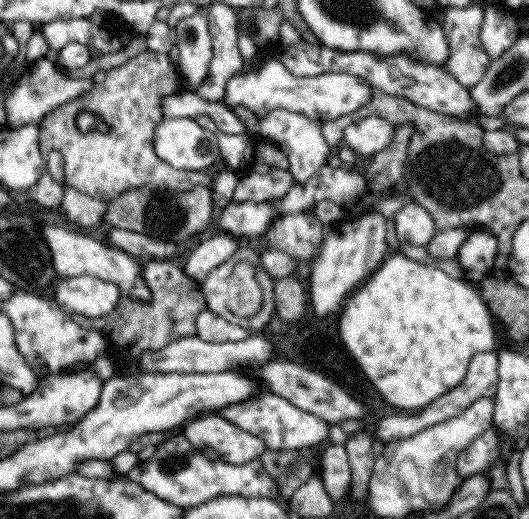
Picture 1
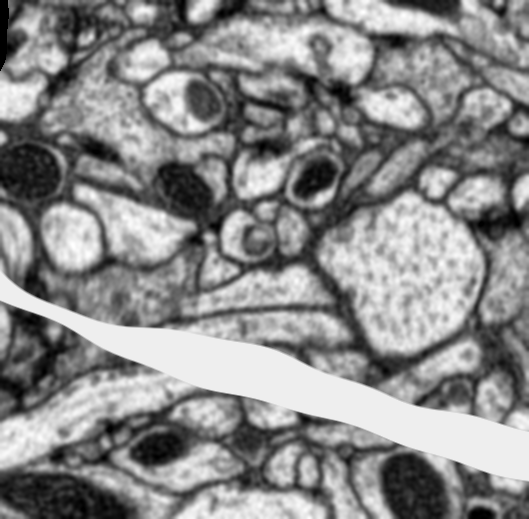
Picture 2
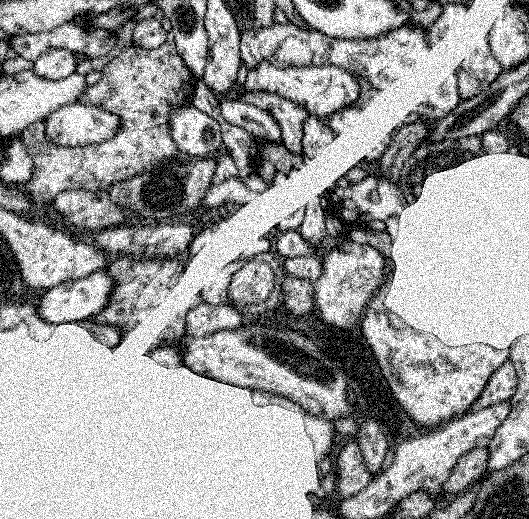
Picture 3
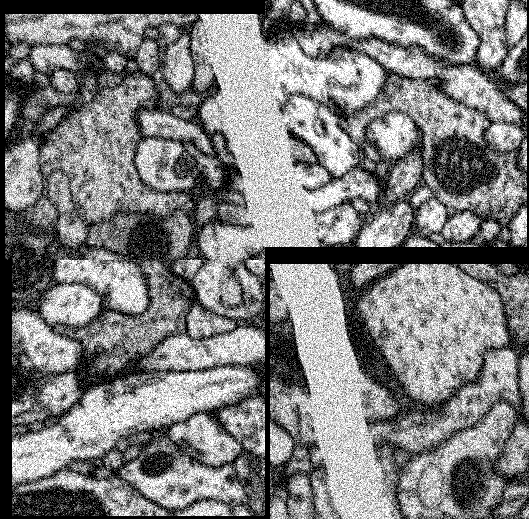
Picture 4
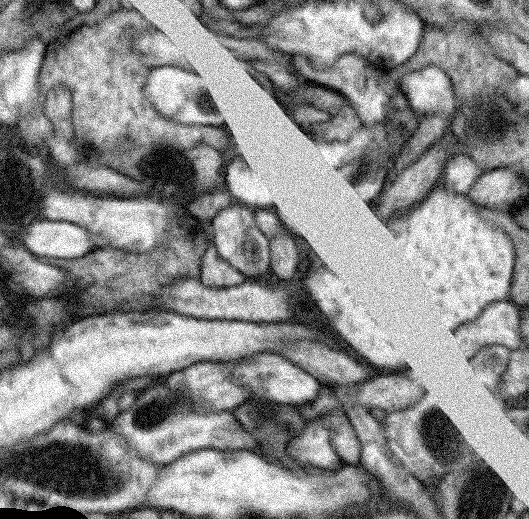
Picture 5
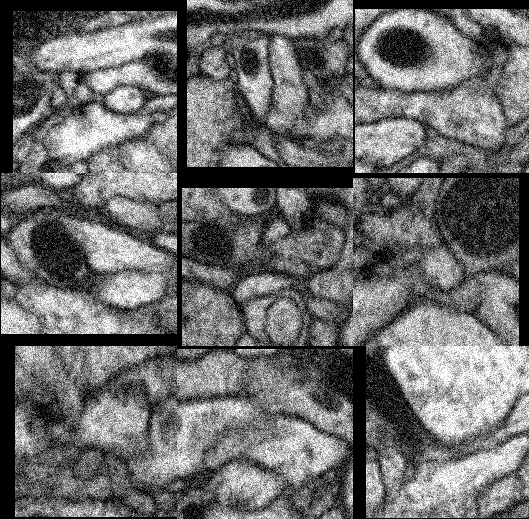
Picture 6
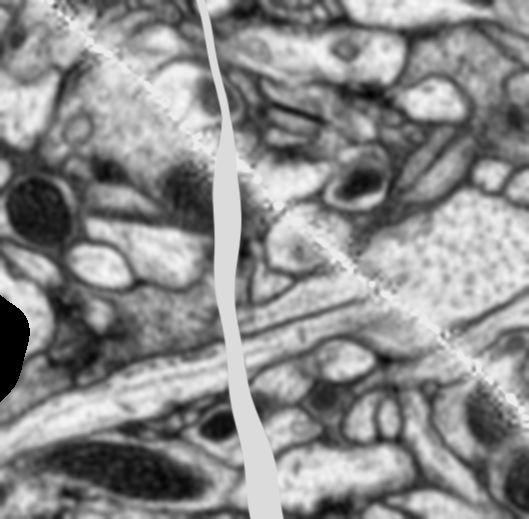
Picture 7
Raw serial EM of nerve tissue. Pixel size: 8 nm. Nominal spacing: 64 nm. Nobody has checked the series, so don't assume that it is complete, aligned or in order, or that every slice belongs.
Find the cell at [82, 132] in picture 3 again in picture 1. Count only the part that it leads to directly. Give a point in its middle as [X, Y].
[86, 121]

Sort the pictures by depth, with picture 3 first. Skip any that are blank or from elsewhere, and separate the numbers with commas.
3, 6, 1, 4, 5, 7, 2

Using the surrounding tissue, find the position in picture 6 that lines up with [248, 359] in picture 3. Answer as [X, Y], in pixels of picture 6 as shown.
[278, 386]

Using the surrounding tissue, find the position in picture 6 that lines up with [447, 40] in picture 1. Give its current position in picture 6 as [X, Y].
[505, 74]

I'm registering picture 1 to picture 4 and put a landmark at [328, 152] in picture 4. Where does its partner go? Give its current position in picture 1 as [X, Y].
[297, 153]

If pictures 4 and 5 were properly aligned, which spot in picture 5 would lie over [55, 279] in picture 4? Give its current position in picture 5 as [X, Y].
[41, 217]

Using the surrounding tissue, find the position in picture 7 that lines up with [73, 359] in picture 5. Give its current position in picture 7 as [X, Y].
[130, 389]

